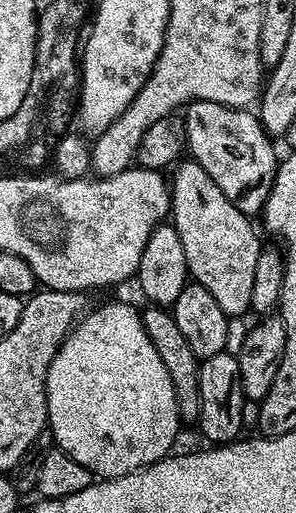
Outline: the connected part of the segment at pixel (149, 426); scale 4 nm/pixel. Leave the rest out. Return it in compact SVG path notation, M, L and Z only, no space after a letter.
M118 300L93 308L70 329L56 358L52 358L52 366L48 366L46 418L55 445L64 454L76 458L80 466L89 468L97 477L109 478L134 472L138 467L147 468L171 455L180 421L172 378L168 378L168 370L160 362L160 354L156 354L156 346L149 343L141 311Z

